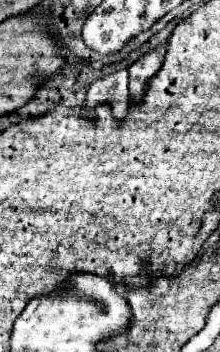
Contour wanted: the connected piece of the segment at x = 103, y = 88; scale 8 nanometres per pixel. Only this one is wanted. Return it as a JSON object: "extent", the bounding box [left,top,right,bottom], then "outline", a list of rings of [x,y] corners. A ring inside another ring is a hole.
{"extent":[86,70,130,120],"outline":[[[118,70],[98,82],[94,82],[88,88],[86,96],[86,112],[88,118],[96,118],[92,112],[100,104],[108,104],[112,108],[112,116],[116,120],[124,120],[128,106],[130,106],[130,94],[128,94],[128,70]]]}

